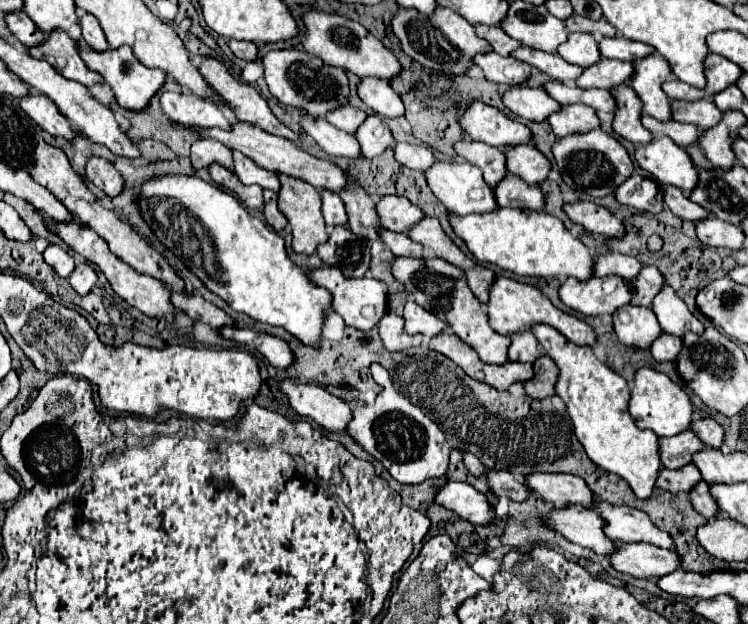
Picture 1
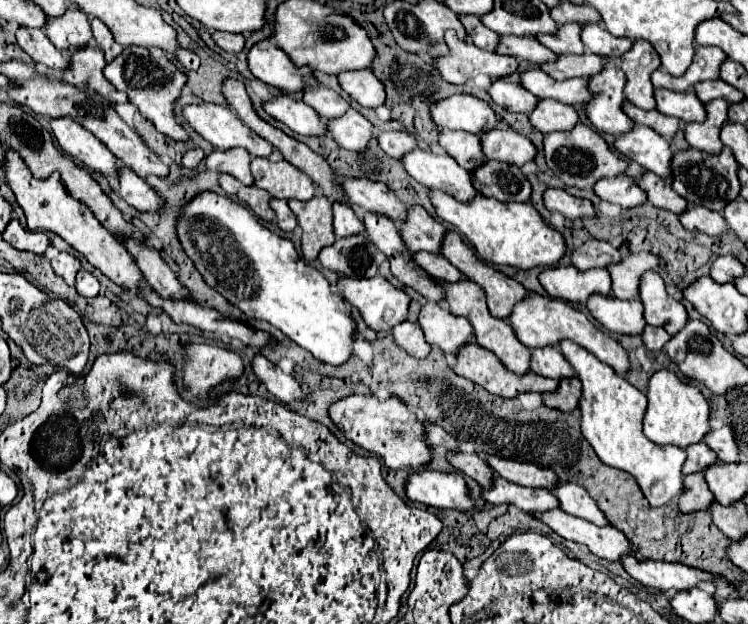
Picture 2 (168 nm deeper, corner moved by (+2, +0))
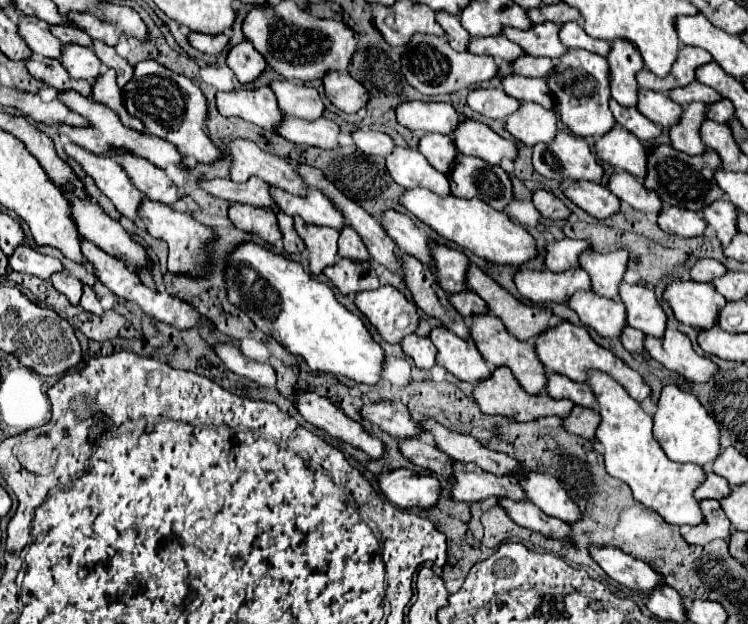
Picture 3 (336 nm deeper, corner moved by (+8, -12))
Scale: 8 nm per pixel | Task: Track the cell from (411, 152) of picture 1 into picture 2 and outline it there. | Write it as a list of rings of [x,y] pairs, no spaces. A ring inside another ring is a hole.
[[[383,130],[377,134],[379,146],[393,158],[401,158],[403,152],[409,152],[411,148],[417,146],[417,140],[407,134],[407,132],[397,132],[397,130]]]

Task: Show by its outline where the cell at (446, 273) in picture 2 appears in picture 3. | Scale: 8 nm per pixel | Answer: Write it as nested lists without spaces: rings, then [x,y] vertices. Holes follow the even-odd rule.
[[[453,292],[449,294],[449,302],[455,306],[455,310],[461,316],[473,316],[473,314],[485,314],[487,306],[475,292]]]

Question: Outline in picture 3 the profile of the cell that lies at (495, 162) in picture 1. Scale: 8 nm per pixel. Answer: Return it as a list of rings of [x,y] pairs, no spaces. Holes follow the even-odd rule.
[[[425,134],[419,142],[419,152],[443,174],[449,174],[457,158],[457,148],[453,148],[453,138],[443,134]]]

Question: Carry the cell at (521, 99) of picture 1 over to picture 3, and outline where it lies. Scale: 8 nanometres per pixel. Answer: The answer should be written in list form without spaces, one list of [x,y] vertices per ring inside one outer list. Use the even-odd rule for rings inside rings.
[[[477,88],[469,94],[467,104],[487,116],[487,118],[495,118],[499,122],[505,120],[505,116],[509,116],[513,110],[519,108],[519,100],[507,96],[503,90],[495,90],[495,88]]]

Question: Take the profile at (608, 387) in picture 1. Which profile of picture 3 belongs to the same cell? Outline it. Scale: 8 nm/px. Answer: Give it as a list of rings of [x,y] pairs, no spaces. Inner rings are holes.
[[[587,372],[587,384],[591,386],[601,422],[595,432],[595,440],[603,446],[605,470],[609,476],[623,480],[631,490],[637,502],[645,508],[657,512],[669,524],[701,524],[703,514],[699,502],[693,498],[693,490],[705,478],[705,472],[697,464],[679,464],[665,456],[661,446],[651,434],[653,418],[643,412],[639,402],[635,402],[621,384],[603,372]]]

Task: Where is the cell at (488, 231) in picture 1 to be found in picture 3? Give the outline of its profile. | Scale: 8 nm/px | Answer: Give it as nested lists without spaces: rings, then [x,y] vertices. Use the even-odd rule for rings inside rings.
[[[411,188],[401,196],[401,204],[415,214],[421,222],[431,226],[445,240],[455,242],[459,248],[467,248],[475,256],[499,264],[499,266],[521,266],[537,258],[535,238],[521,226],[509,220],[505,212],[493,210],[479,198],[457,198],[457,196],[439,196],[425,188]]]

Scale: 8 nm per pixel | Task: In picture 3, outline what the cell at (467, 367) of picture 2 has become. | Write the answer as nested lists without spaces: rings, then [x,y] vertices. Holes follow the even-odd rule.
[[[499,366],[491,372],[489,380],[481,380],[481,384],[475,384],[473,388],[473,398],[475,402],[479,404],[481,412],[485,414],[501,414],[501,416],[511,416],[519,422],[527,422],[527,420],[535,420],[539,416],[567,416],[573,408],[573,404],[569,400],[555,400],[551,398],[549,394],[527,394],[519,384],[517,380],[513,378],[511,370],[505,368],[505,366]]]

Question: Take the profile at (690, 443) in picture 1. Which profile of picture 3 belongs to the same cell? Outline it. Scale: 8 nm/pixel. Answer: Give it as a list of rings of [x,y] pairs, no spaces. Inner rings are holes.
[[[705,470],[705,480],[703,480],[701,486],[697,486],[697,492],[693,492],[693,494],[697,496],[697,500],[703,500],[703,498],[719,500],[721,496],[729,494],[729,482],[725,482],[715,472],[707,472]]]

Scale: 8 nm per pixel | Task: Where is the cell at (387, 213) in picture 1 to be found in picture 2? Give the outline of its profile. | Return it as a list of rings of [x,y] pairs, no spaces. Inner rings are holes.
[[[411,206],[407,220],[401,224],[401,236],[411,248],[411,252],[429,252],[429,254],[441,254],[443,238],[447,234],[447,228],[433,220],[425,208]]]

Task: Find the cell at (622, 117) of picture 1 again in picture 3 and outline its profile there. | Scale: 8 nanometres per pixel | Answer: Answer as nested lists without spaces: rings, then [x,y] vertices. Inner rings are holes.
[[[569,50],[565,56],[555,60],[555,68],[547,78],[549,88],[557,102],[557,112],[565,126],[577,136],[593,136],[601,138],[615,126],[613,114],[609,110],[609,64],[605,58],[585,52],[585,50]]]

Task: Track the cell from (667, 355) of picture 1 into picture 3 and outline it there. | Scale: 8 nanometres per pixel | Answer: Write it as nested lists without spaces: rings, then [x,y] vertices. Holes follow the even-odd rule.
[[[631,326],[625,328],[621,334],[621,342],[629,352],[645,352],[645,334],[641,330],[633,330]]]

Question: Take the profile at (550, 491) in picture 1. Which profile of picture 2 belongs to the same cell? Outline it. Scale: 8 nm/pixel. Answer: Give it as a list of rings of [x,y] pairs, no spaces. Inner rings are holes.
[[[487,456],[487,464],[495,474],[515,484],[523,484],[529,488],[547,488],[547,490],[551,490],[557,484],[557,476],[549,468],[541,468],[537,464],[519,462],[501,456]]]

